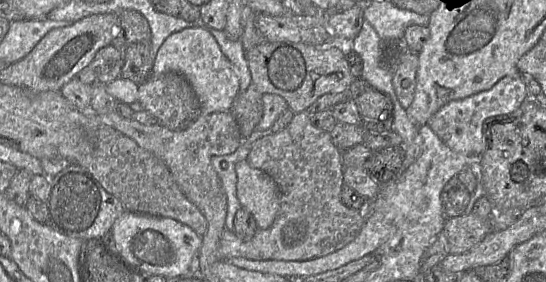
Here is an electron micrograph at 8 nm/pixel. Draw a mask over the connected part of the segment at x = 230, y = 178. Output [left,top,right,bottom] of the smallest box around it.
[211,144,250,231]

